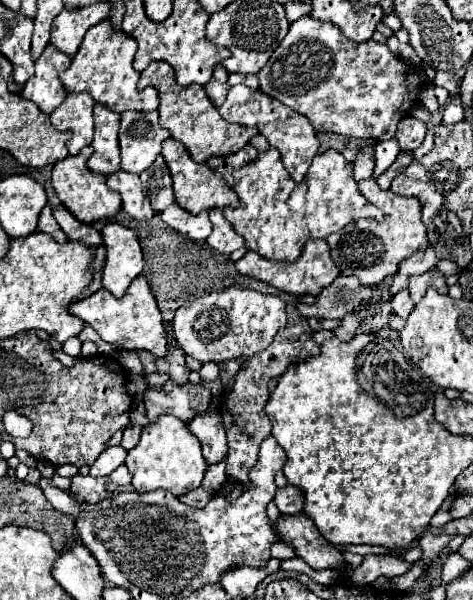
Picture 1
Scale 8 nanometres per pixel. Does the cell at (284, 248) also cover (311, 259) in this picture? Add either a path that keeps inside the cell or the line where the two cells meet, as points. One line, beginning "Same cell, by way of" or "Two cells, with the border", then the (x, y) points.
Two cells, with the border (248, 250), (256, 251), (256, 254), (272, 259), (274, 262), (295, 262), (300, 257), (300, 254), (302, 254), (303, 247), (307, 241), (326, 238)

